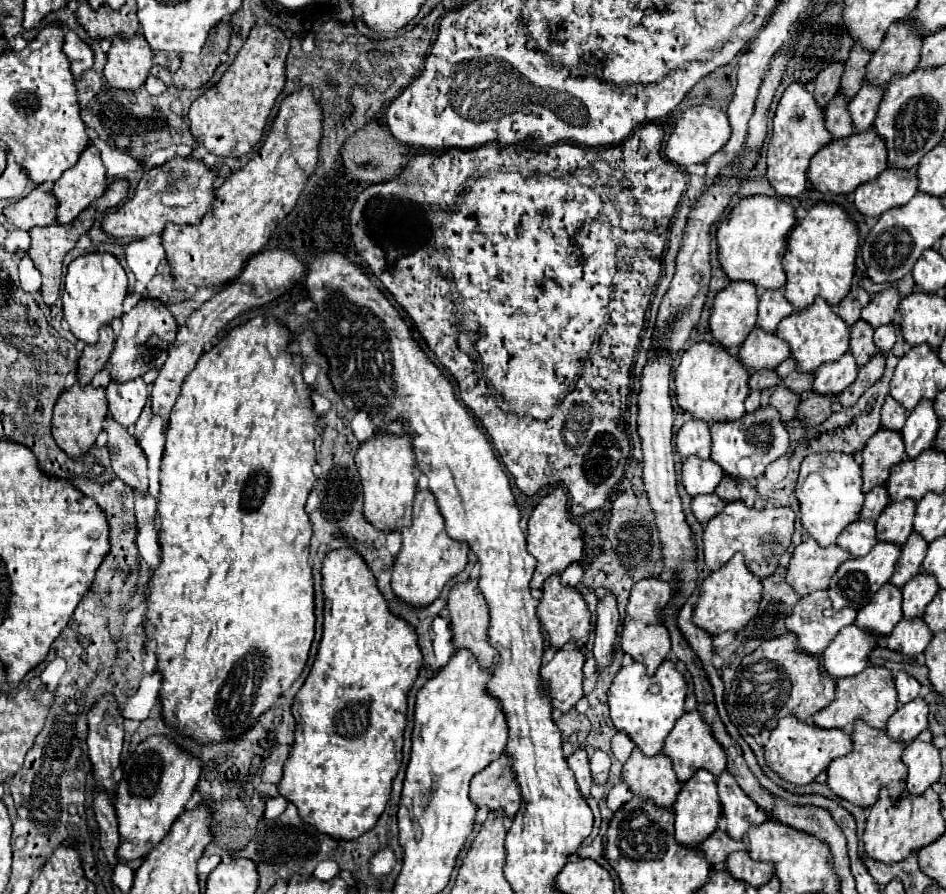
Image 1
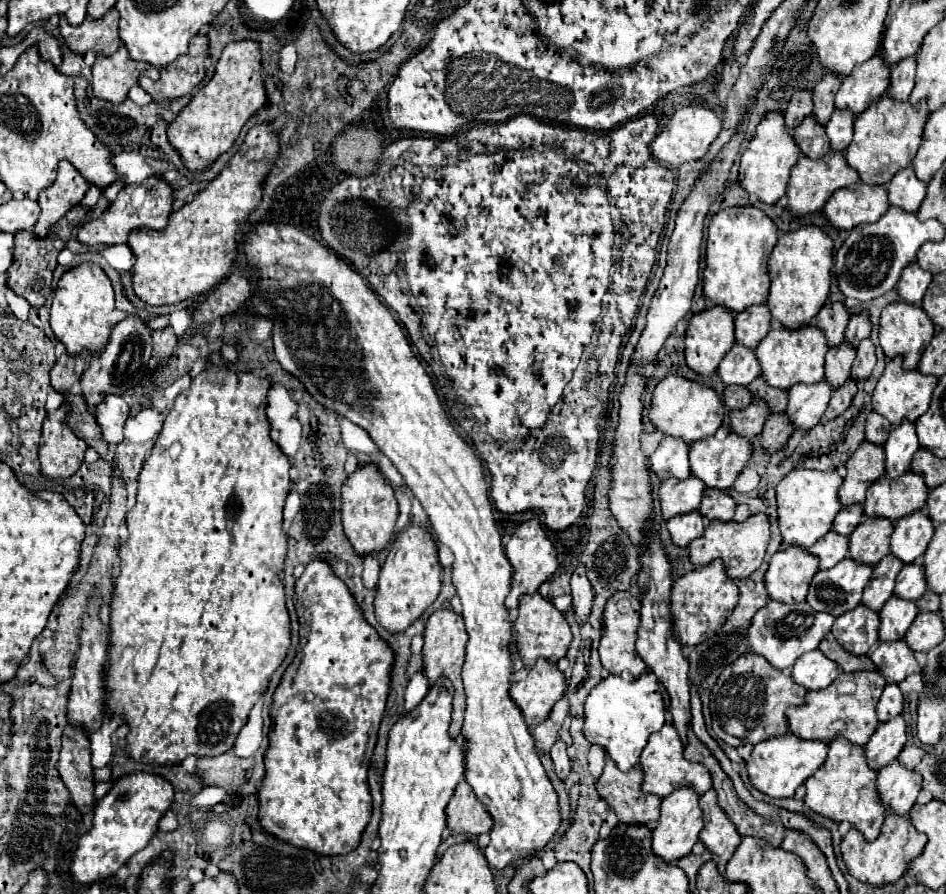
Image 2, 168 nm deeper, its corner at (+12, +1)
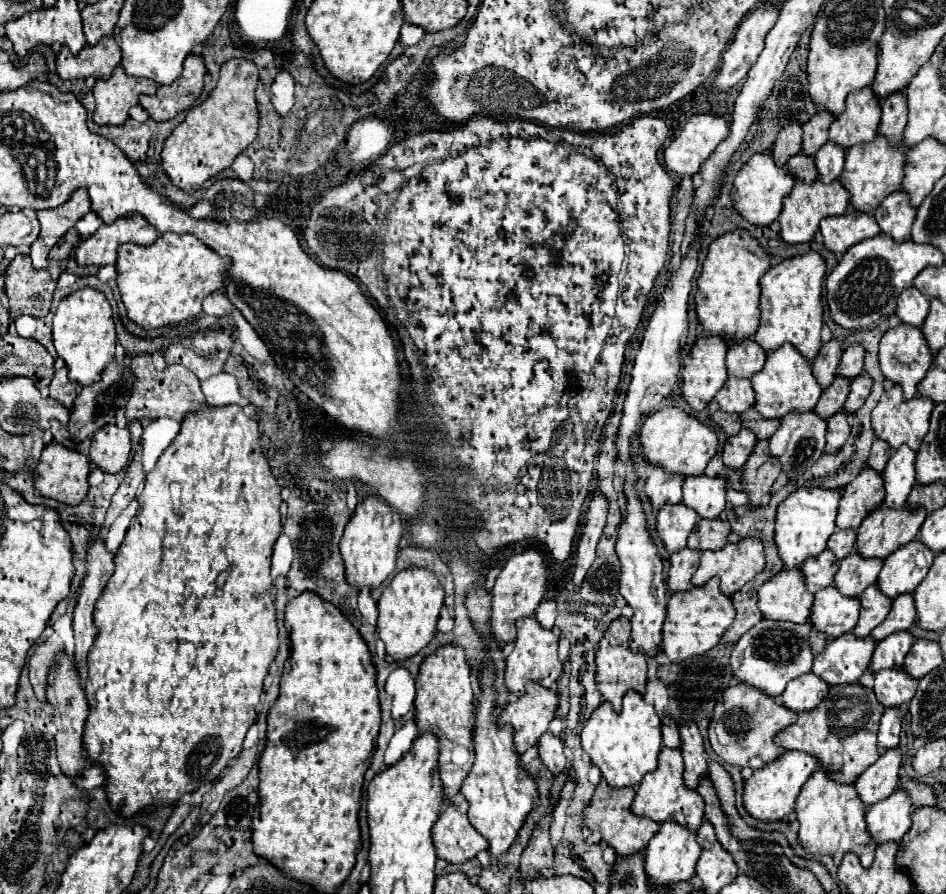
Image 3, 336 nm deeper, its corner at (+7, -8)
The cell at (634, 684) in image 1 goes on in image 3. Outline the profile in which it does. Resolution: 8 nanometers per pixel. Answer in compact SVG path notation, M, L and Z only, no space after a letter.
M630 689L622 699L622 709L614 711L612 705L602 703L582 729L582 749L590 755L592 763L602 771L608 785L634 787L642 781L644 773L656 769L658 753L662 747L662 721L654 705L646 703L642 695Z

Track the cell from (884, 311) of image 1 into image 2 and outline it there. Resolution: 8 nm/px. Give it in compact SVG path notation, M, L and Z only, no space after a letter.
M857 314L857 316L853 316L853 318L849 320L849 326L847 326L847 330L845 330L845 342L847 342L849 346L857 348L859 342L861 342L863 338L867 338L869 334L871 334L871 322L867 320L867 316Z

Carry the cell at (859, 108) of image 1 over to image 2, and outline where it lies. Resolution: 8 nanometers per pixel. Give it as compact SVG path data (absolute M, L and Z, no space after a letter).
M833 112L831 120L825 126L825 132L829 136L831 150L843 152L853 138L853 116L847 116L847 112Z

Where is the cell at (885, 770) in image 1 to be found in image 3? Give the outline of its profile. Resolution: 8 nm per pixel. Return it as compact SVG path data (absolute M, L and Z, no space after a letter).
M818 769L802 787L796 799L796 813L798 813L798 823L800 823L800 829L798 829L800 843L810 853L834 855L836 851L842 851L842 853L852 851L860 857L860 863L864 867L872 865L874 851L878 845L872 841L872 837L868 837L868 827L864 825L866 805L860 803L854 783L838 785L836 781L828 779L828 773Z

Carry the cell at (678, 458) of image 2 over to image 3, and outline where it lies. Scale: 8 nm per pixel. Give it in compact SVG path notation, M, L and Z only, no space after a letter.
M656 465L654 471L650 473L650 477L646 479L644 493L652 501L654 509L660 509L666 503L682 501L682 497L680 497L682 483L684 483L684 477L668 477L668 473L664 473L664 469L660 469Z

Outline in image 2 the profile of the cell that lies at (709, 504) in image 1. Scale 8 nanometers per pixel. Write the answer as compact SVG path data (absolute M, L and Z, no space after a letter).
M689 512L687 516L675 516L675 520L667 522L667 530L671 534L671 542L679 548L689 548L689 544L703 536L705 520L699 512Z

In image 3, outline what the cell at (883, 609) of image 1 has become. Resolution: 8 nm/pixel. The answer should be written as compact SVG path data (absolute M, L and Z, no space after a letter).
M848 633L844 637L836 637L822 655L814 657L812 671L830 685L856 683L870 665L874 647L876 641L872 641L870 635L856 637L854 633Z

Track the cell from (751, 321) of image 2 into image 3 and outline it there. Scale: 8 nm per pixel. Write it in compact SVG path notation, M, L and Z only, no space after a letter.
M752 337L746 341L740 341L736 345L730 345L728 355L726 355L726 369L728 375L734 377L752 377L756 371L764 367L766 361L766 351L756 345Z

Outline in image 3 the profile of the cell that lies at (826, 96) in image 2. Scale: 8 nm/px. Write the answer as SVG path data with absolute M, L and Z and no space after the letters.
M828 109L818 111L814 117L810 117L808 123L804 123L804 143L802 151L810 157L816 155L816 151L828 141L828 127L832 125L834 117L828 113Z

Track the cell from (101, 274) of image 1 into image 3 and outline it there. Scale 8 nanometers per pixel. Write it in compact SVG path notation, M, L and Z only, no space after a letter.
M82 287L64 297L54 315L52 337L58 355L66 361L70 381L76 381L80 385L90 385L98 381L104 367L114 359L114 347L116 347L112 307L106 295L100 289Z

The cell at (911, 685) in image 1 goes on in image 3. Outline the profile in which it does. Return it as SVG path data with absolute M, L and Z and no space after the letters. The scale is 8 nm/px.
M886 709L884 715L882 715L882 719L880 719L878 747L880 747L880 749L896 747L898 741L900 741L900 729L902 729L900 709Z

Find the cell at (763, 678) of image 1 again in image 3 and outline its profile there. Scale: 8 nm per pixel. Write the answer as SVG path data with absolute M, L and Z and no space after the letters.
M738 683L728 687L714 707L708 727L710 745L716 755L730 765L760 769L764 763L774 761L784 753L784 747L774 743L774 735L786 725L794 723L796 717L798 715L792 713L792 709L784 709L782 703L768 697L762 689L752 689L752 685Z

